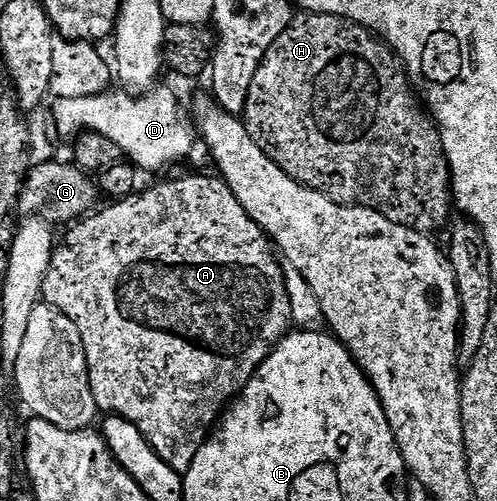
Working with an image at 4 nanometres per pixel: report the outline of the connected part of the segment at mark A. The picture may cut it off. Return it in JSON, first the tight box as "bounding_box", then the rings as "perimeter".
{"bounding_box":[42,175,292,473],"perimeter":[[[187,175],[184,179],[171,179],[144,190],[130,198],[112,202],[104,211],[96,210],[70,228],[67,240],[60,242],[51,257],[51,268],[43,282],[42,302],[56,307],[69,321],[77,325],[85,345],[89,365],[89,385],[93,389],[95,404],[100,412],[119,415],[137,425],[149,445],[174,471],[186,473],[193,465],[193,457],[208,439],[209,432],[218,424],[225,408],[242,395],[257,369],[271,356],[273,345],[280,343],[292,330],[289,289],[285,287],[283,263],[267,235],[241,209],[241,201],[233,197],[233,189],[221,177]]]}

